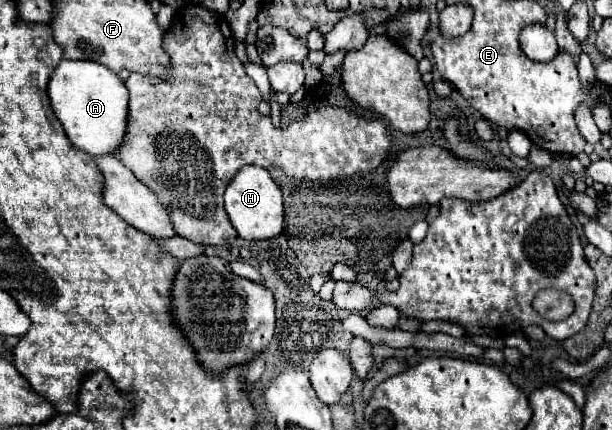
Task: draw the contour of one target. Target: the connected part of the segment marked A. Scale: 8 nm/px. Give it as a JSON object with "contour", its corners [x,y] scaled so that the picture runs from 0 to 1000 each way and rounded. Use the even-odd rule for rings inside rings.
{"contour":[[[101,140],[78,191],[78,223],[92,274],[121,340],[154,367],[196,349],[209,302],[209,209],[193,172],[160,144]]]}

